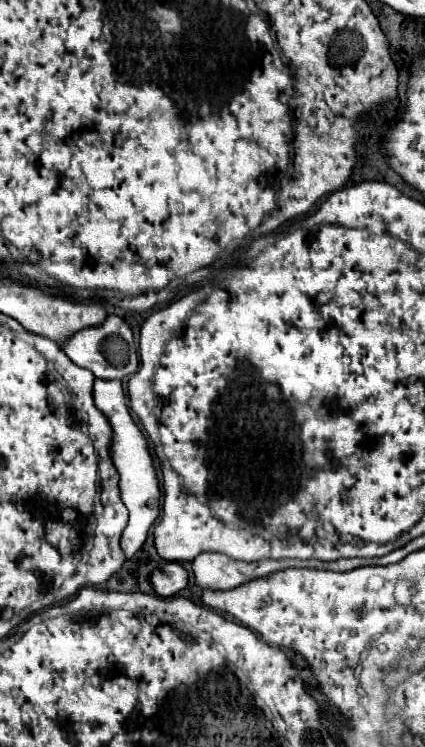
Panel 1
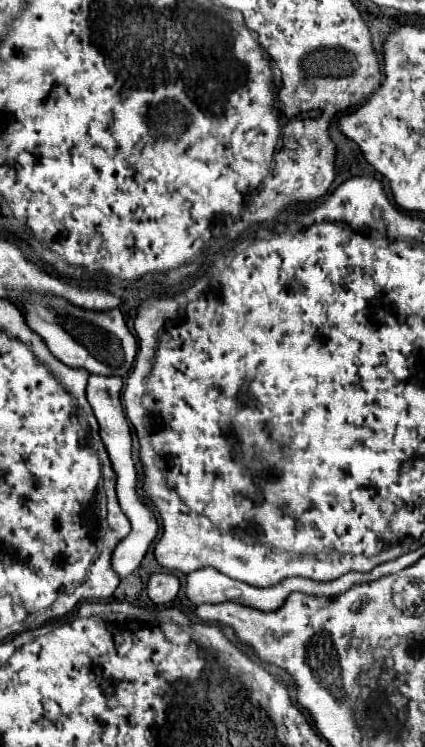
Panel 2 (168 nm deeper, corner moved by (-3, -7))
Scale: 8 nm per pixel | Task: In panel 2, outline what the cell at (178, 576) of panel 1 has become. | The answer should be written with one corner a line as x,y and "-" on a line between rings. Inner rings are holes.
169,572
153,574
147,582
147,594
155,604
169,604
171,600
175,600
177,592
179,592
179,580

